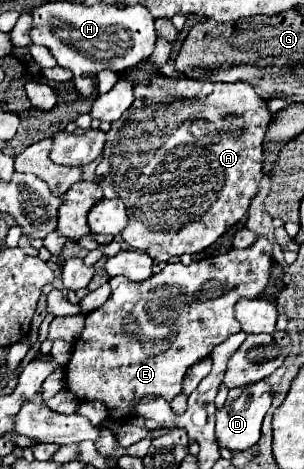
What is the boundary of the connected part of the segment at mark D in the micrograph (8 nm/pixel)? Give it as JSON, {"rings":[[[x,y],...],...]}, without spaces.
{"rings":[[[258,381],[246,387],[234,387],[228,393],[228,399],[222,409],[216,411],[216,441],[220,447],[226,449],[246,449],[258,443],[260,439],[260,425],[266,411],[272,405],[272,387]]]}

